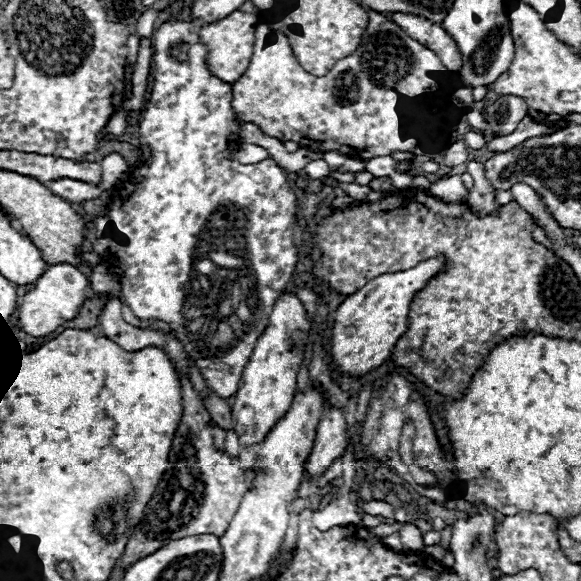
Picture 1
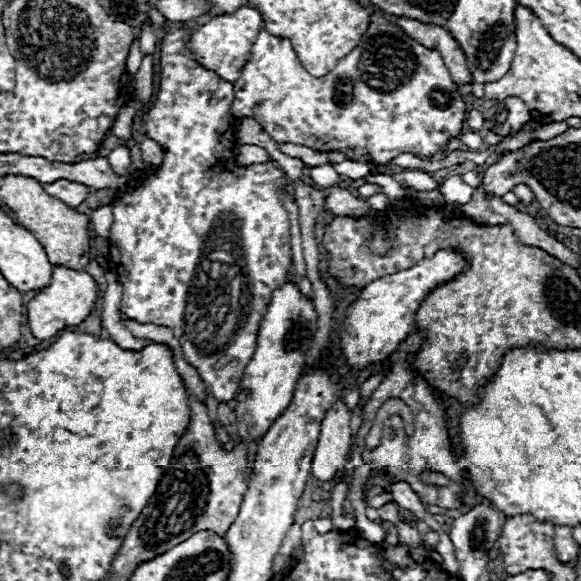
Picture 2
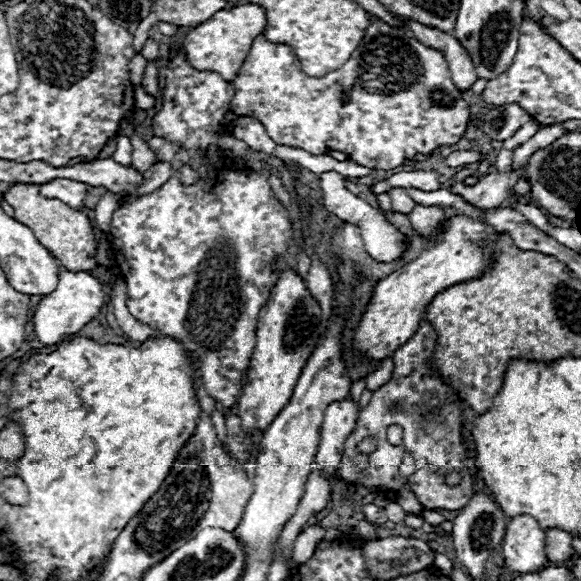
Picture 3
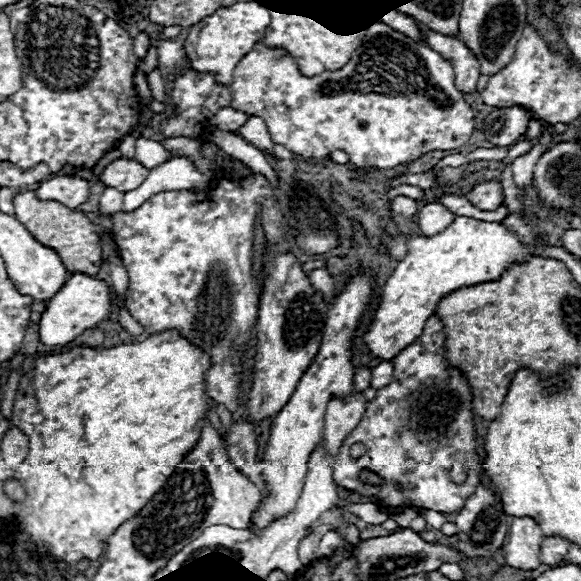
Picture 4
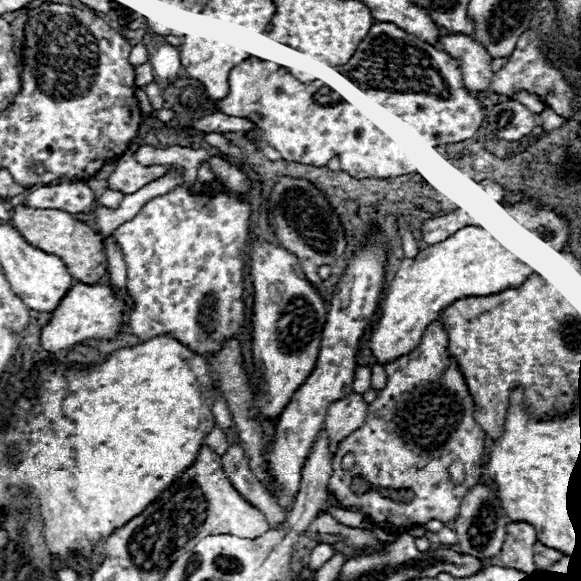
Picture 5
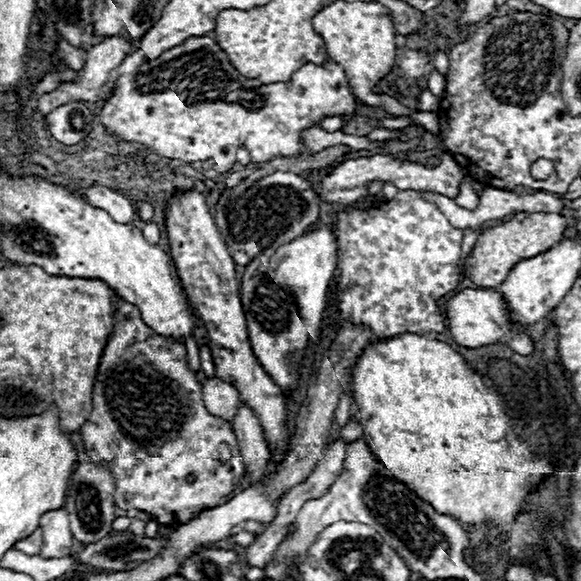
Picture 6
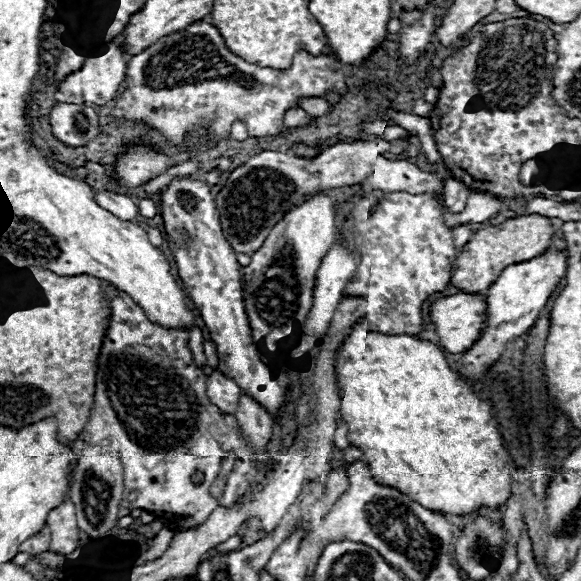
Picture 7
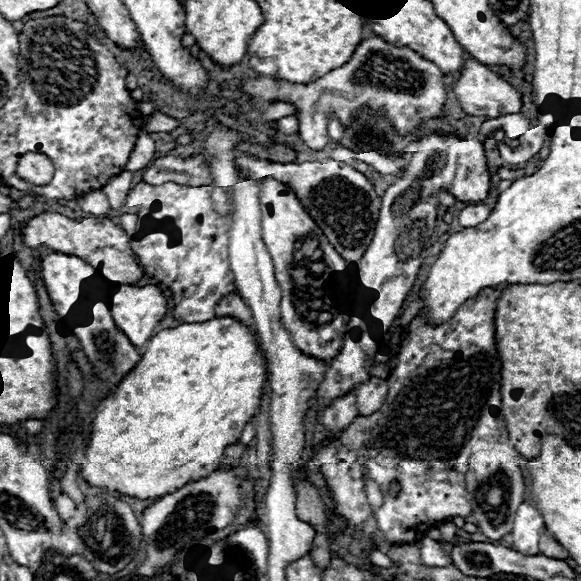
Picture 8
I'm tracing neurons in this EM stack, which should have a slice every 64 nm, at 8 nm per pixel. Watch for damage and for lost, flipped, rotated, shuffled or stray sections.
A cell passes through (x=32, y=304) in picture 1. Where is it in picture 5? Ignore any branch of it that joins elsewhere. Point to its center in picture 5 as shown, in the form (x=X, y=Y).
(x=87, y=311)

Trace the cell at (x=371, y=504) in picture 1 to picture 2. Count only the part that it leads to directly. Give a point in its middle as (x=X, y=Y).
(x=389, y=512)

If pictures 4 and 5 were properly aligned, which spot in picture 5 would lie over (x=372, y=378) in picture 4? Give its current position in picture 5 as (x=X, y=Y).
(x=368, y=384)

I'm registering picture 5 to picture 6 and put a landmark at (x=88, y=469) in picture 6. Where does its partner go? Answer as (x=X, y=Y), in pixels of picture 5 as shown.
(x=483, y=482)

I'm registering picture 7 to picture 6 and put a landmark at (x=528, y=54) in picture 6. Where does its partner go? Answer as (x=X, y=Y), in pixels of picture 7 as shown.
(x=521, y=56)

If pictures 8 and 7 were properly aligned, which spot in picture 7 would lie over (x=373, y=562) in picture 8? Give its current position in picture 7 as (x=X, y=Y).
(x=217, y=555)

